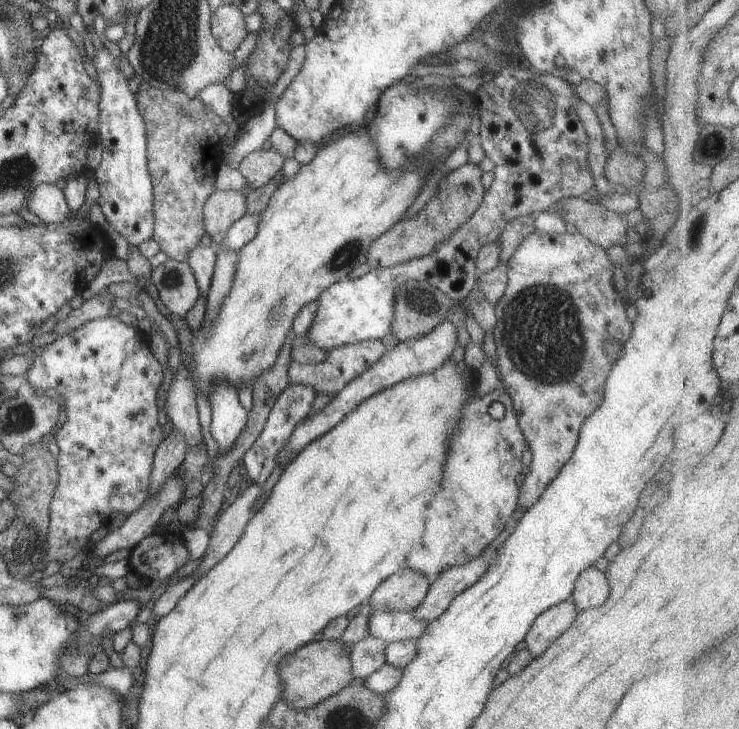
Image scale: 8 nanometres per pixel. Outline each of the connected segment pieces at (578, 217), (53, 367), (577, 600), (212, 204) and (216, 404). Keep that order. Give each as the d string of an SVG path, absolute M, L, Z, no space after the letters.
M569 197L552 204L552 211L560 211L565 223L573 224L580 234L601 248L614 244L624 246L627 241L626 224L622 214L608 210L602 204L586 202L582 197Z
M106 316L89 321L76 330L48 344L32 362L28 383L37 393L51 390L62 398L67 410L66 422L55 435L60 448L56 457L59 482L49 507L49 532L41 551L41 561L68 562L80 554L90 536L102 526L102 520L114 512L132 514L148 499L148 480L156 448L166 431L158 424L158 389L163 381L163 367L152 354L150 339L140 330Z
M595 567L588 568L580 574L575 583L575 590L570 598L579 612L594 609L606 600L608 580L604 573Z
M216 190L203 207L206 233L214 246L226 238L230 228L247 214L246 195L236 190Z
M220 382L212 384L210 407L212 407L212 425L210 433L218 444L219 455L230 452L238 434L248 422L248 414L239 402L239 394L234 386Z

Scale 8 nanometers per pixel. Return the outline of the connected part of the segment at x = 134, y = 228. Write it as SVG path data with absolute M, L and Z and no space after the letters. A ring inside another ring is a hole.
M104 47L98 49L93 60L98 73L100 88L99 133L102 145L102 160L93 178L98 184L97 204L114 229L124 237L129 246L139 246L153 236L154 184L148 169L146 128L134 92L128 89L128 79L118 69L120 58L112 56Z

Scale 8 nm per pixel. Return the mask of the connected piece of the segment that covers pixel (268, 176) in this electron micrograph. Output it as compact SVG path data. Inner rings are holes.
M258 150L242 158L238 172L246 178L248 186L256 189L270 182L284 166L284 156L271 150Z

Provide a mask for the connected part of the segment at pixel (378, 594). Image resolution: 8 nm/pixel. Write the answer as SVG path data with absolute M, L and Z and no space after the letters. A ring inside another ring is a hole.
M405 568L386 578L366 602L376 611L412 612L422 604L430 586L427 575Z

